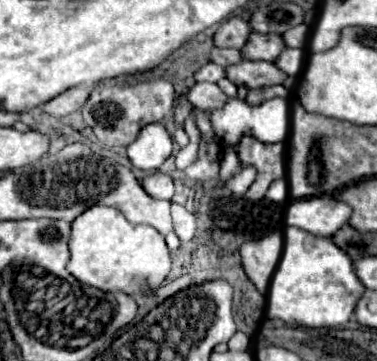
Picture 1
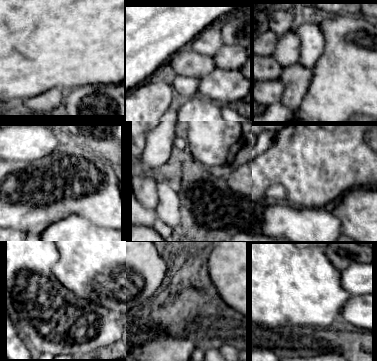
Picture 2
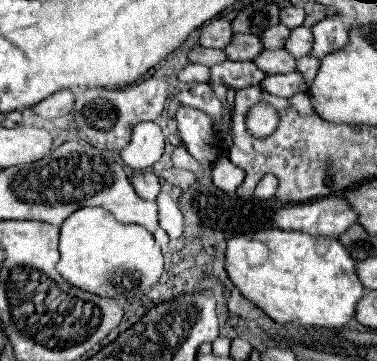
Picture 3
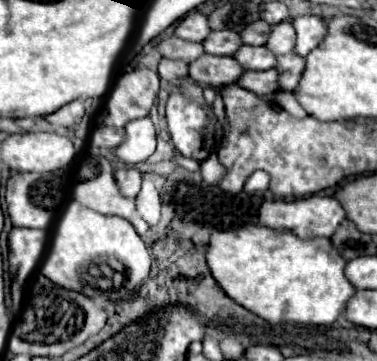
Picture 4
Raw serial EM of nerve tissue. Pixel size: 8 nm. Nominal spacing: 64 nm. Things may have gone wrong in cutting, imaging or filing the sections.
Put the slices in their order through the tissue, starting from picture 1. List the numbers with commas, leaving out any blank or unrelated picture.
1, 3, 4, 2

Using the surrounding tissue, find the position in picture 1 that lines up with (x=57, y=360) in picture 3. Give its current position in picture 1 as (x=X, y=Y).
(x=66, y=360)

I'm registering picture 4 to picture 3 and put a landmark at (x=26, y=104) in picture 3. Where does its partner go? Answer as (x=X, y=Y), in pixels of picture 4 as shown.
(x=44, y=111)

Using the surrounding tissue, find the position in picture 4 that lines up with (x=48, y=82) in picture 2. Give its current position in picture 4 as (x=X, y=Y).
(x=67, y=97)

